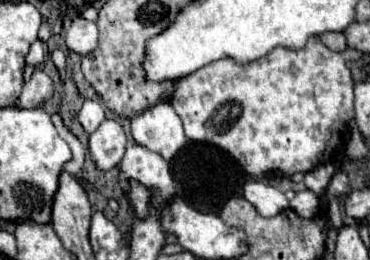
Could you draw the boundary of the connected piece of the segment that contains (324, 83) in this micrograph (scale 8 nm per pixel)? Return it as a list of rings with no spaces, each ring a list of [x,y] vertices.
[[[311,37],[307,41],[307,45],[303,49],[291,51],[285,47],[277,47],[273,49],[273,53],[267,53],[265,57],[257,59],[257,61],[249,61],[249,65],[239,65],[237,61],[233,61],[231,57],[223,57],[221,61],[213,61],[213,65],[205,65],[205,69],[197,69],[197,73],[191,73],[189,77],[183,77],[171,97],[171,105],[175,109],[175,113],[181,117],[183,127],[185,127],[185,135],[193,141],[203,141],[203,143],[211,143],[215,147],[221,147],[223,151],[227,151],[243,169],[245,173],[249,173],[251,177],[259,179],[265,177],[269,173],[275,175],[283,175],[283,177],[291,177],[295,173],[307,173],[313,167],[317,167],[319,163],[325,163],[329,159],[327,155],[327,145],[333,137],[333,133],[339,129],[339,125],[347,125],[353,119],[353,77],[351,71],[345,65],[345,53],[337,53],[331,51],[327,45],[321,43],[319,37]]]

